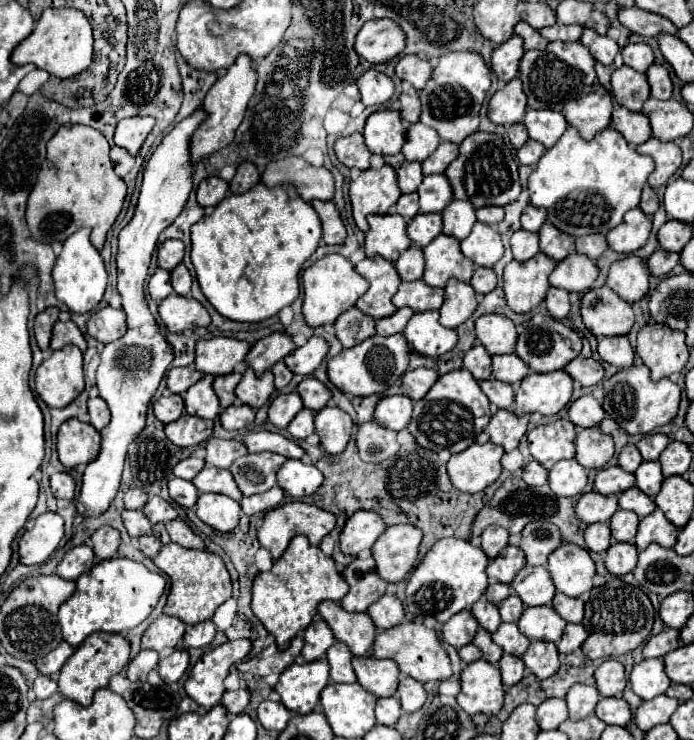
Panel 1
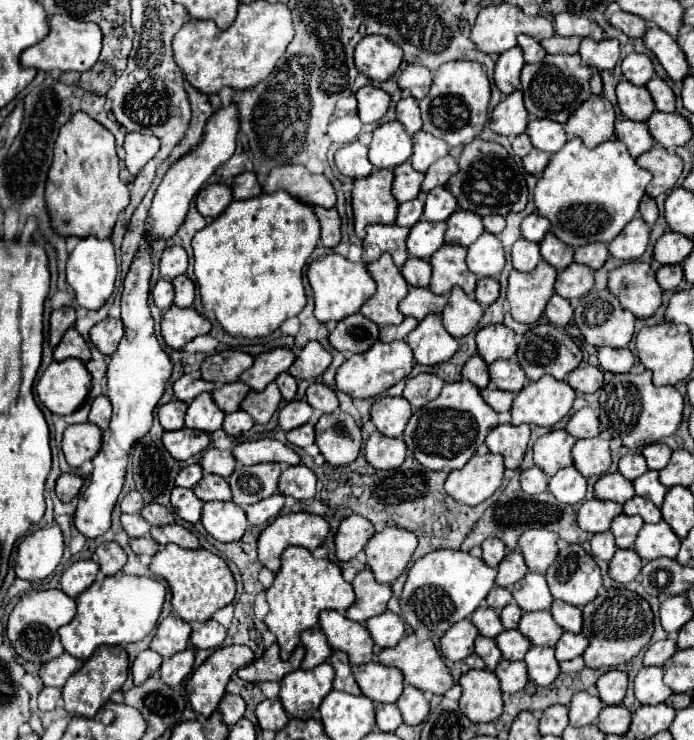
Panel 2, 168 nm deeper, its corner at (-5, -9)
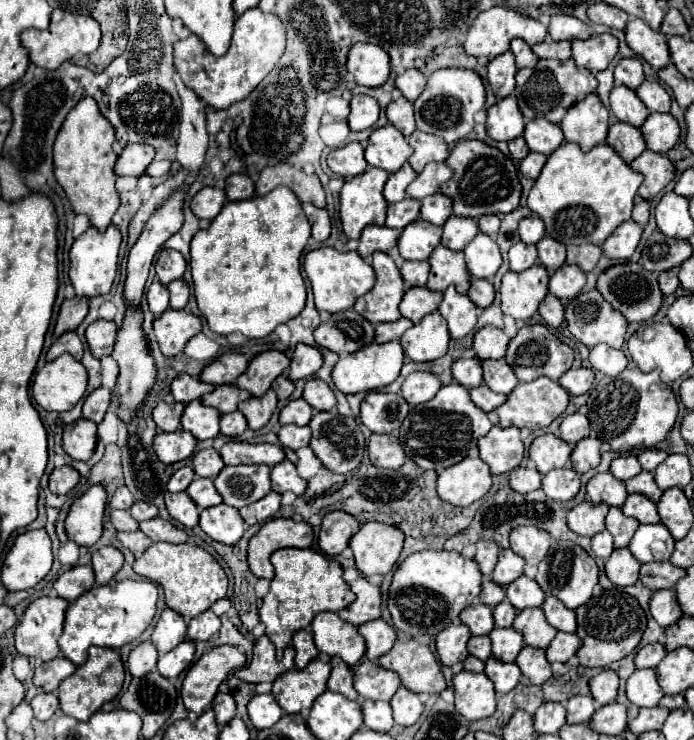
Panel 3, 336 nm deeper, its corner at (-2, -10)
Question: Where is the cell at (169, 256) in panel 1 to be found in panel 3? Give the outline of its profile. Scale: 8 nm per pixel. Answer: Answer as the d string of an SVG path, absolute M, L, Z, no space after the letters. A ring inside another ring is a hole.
M162 249L158 253L156 259L156 275L158 279L168 285L174 279L180 279L186 271L186 261L180 255L180 251L172 251L172 249Z

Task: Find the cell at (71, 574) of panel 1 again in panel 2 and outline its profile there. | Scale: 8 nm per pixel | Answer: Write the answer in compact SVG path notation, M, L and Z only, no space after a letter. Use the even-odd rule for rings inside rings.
M79 560L69 566L61 576L61 590L71 598L77 598L83 590L87 590L99 572L99 564L93 560Z

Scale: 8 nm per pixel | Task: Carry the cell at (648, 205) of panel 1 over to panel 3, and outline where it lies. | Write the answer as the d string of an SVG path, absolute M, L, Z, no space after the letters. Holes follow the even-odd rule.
M636 195L632 219L634 219L636 223L640 223L640 225L646 225L646 223L648 223L648 215L650 215L650 213L648 213L648 201L642 199L640 195Z

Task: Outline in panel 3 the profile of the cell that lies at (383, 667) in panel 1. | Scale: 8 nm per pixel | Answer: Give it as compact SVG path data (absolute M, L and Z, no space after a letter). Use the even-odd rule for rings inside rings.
M362 657L356 665L350 667L354 675L354 687L360 697L372 701L390 701L400 687L400 677L388 669L382 669L378 663Z

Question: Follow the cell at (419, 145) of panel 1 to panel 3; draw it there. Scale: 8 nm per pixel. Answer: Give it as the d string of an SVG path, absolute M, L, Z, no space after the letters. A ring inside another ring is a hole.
M414 131L408 137L408 143L414 149L408 163L412 165L412 169L416 173L420 173L432 161L446 161L446 157L450 155L450 149L444 139L440 139L436 135L428 135L424 131Z

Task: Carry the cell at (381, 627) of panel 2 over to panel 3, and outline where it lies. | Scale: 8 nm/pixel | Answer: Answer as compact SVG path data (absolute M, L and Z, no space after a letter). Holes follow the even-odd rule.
M376 619L372 623L364 623L358 627L360 635L366 639L366 655L372 661L378 661L396 641L396 631L384 619Z

